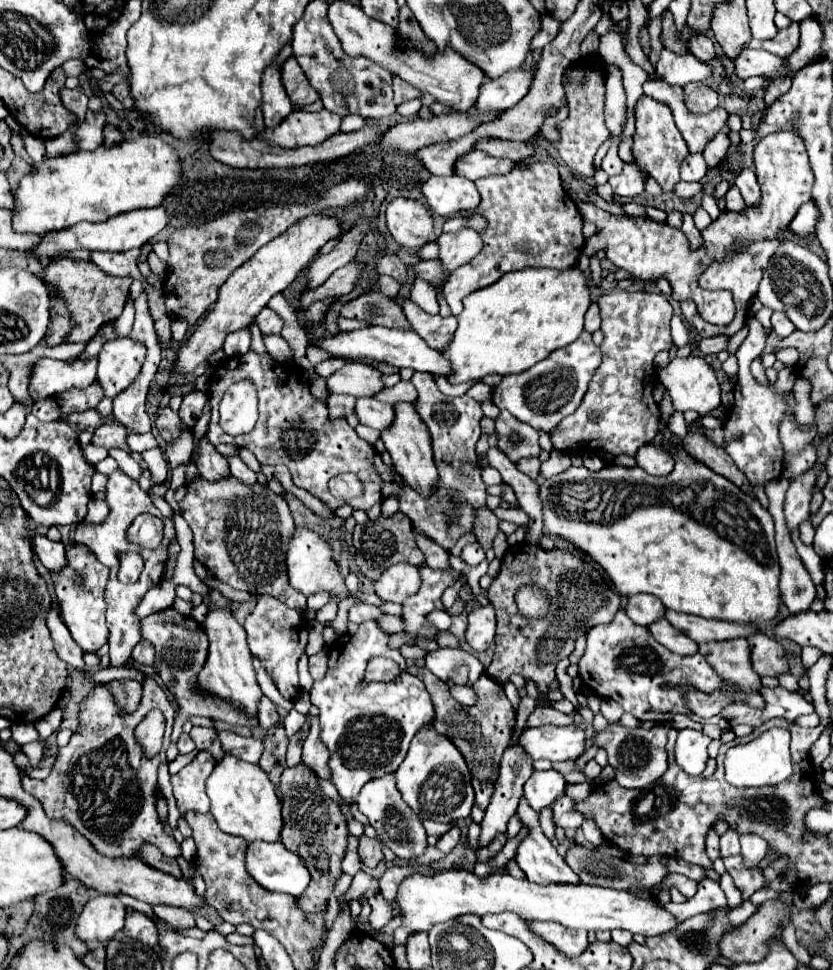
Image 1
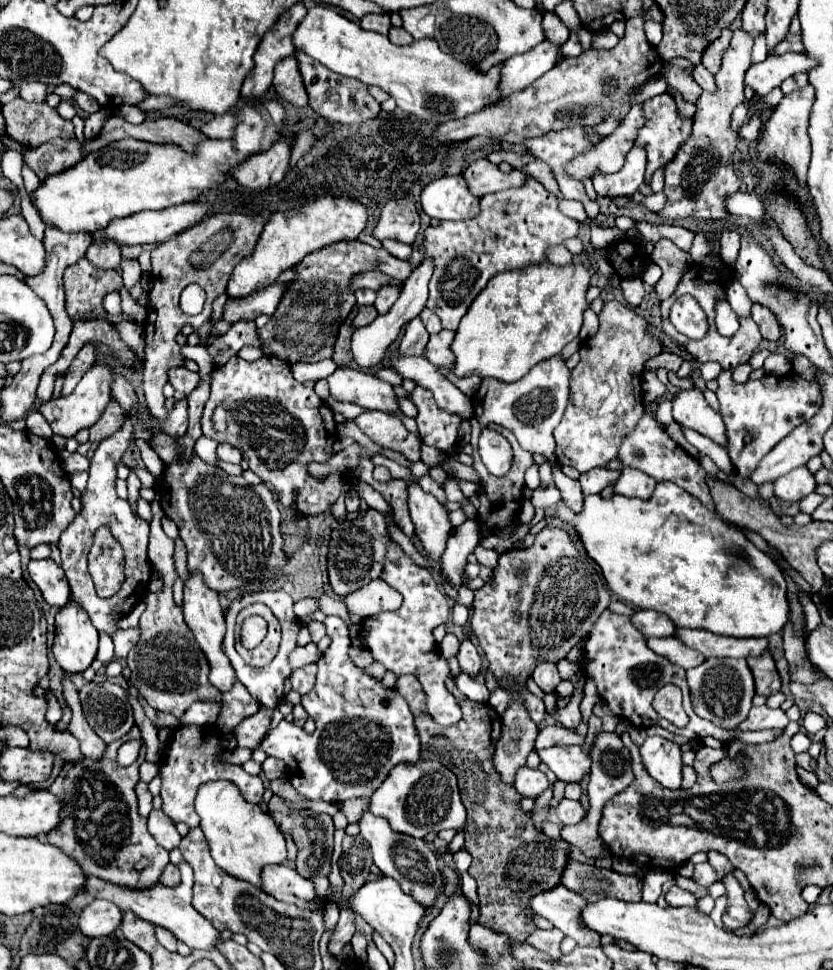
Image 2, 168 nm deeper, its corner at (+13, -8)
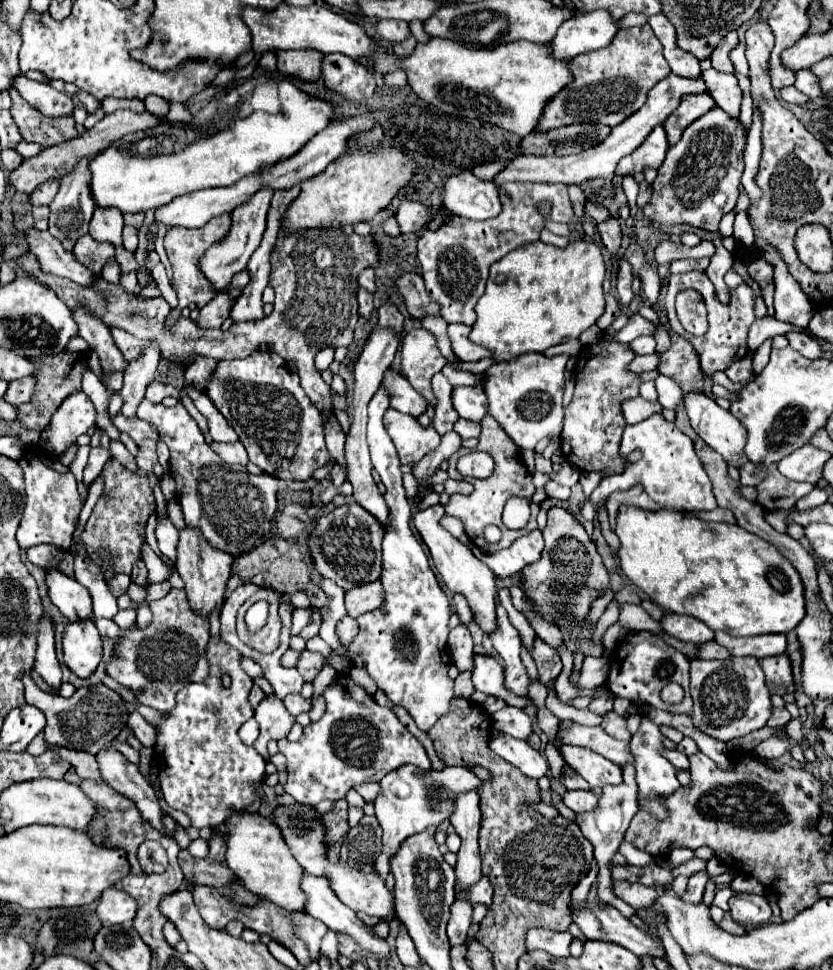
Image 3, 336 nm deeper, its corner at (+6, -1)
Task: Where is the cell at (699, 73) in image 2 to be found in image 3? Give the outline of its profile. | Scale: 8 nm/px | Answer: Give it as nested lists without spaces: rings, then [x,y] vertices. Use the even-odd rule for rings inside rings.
[[[709,68],[703,72],[703,78],[707,82],[709,94],[715,98],[717,106],[725,110],[731,118],[739,118],[741,110],[741,88],[737,84],[737,78],[733,74],[717,72],[715,68]]]

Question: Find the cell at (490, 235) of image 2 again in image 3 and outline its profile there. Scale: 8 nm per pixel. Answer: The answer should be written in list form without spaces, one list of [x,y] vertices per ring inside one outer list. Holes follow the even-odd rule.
[[[505,182],[501,184],[501,200],[503,200],[503,212],[493,218],[493,220],[485,220],[485,222],[473,222],[469,218],[453,218],[451,224],[439,226],[437,230],[425,230],[423,236],[419,238],[419,264],[421,264],[421,272],[423,272],[423,280],[427,286],[427,292],[441,304],[441,316],[451,324],[451,322],[461,322],[467,326],[473,326],[473,322],[477,320],[475,316],[475,304],[477,300],[483,296],[485,290],[485,282],[489,276],[489,266],[497,260],[501,260],[507,252],[535,242],[539,240],[539,232],[543,230],[543,216],[537,210],[537,202],[541,200],[549,200],[553,204],[551,208],[551,220],[555,222],[563,222],[569,224],[573,220],[573,208],[567,196],[567,186],[565,184],[545,184],[545,182]]]

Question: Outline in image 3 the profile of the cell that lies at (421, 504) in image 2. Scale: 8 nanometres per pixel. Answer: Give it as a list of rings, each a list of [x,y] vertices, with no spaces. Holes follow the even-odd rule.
[[[435,504],[423,512],[417,512],[413,516],[413,524],[415,528],[419,530],[423,542],[427,544],[429,548],[429,554],[433,558],[433,564],[437,568],[437,572],[441,574],[445,586],[455,592],[455,594],[463,594],[469,602],[469,608],[473,612],[473,618],[475,622],[479,624],[479,628],[485,632],[485,634],[491,634],[497,630],[497,616],[495,616],[495,594],[497,594],[497,578],[493,576],[493,572],[481,562],[477,560],[471,550],[461,544],[455,536],[451,536],[447,530],[443,530],[439,526],[439,518],[445,516],[445,510],[441,504]]]

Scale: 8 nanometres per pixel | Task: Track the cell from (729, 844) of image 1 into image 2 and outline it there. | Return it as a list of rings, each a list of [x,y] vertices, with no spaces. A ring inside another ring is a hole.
[[[704,861],[704,863],[696,865],[696,869],[694,869],[694,879],[696,879],[702,887],[708,887],[710,883],[716,881],[716,869],[714,869],[708,861]]]

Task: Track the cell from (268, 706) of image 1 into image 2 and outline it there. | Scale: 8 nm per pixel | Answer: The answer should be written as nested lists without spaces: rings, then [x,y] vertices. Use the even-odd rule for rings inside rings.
[[[236,683],[234,691],[228,691],[224,695],[224,705],[222,705],[218,723],[226,729],[232,729],[242,719],[254,715],[258,709],[260,709],[258,701],[246,691],[246,687],[242,687],[242,683]]]

